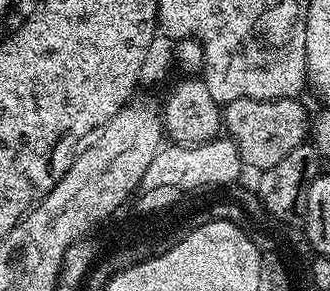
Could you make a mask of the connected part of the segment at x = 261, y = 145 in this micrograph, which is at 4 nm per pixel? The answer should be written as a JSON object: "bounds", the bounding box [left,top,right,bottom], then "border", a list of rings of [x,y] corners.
{"bounds":[222,98,309,170],"border":[[[237,98],[233,102],[222,105],[223,128],[230,140],[235,143],[241,154],[244,165],[248,169],[262,170],[269,166],[277,166],[289,150],[297,150],[297,146],[304,143],[309,136],[309,112],[303,109],[302,99],[294,100],[254,100],[253,98]]]}

